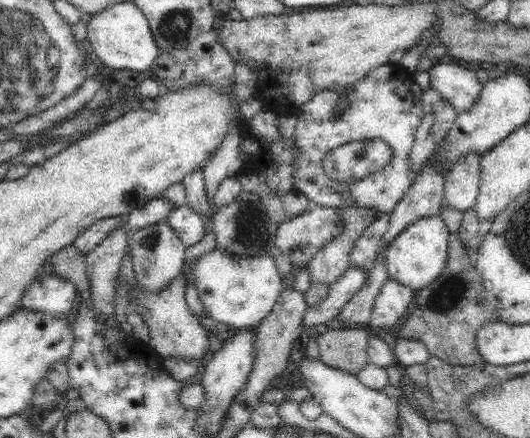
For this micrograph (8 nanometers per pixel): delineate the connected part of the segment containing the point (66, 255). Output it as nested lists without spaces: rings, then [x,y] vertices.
[[[74,244],[67,245],[50,257],[56,276],[70,280],[78,293],[88,293],[89,279],[86,273],[86,254]]]

